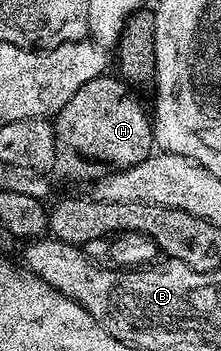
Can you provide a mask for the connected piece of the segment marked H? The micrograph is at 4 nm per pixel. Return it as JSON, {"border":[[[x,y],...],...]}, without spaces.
{"border":[[[105,75],[90,79],[62,107],[54,117],[56,131],[56,165],[72,181],[95,182],[96,178],[104,177],[116,169],[134,167],[134,163],[142,163],[154,152],[154,138],[152,135],[153,118],[144,110],[140,97],[129,82],[116,75]]]}

